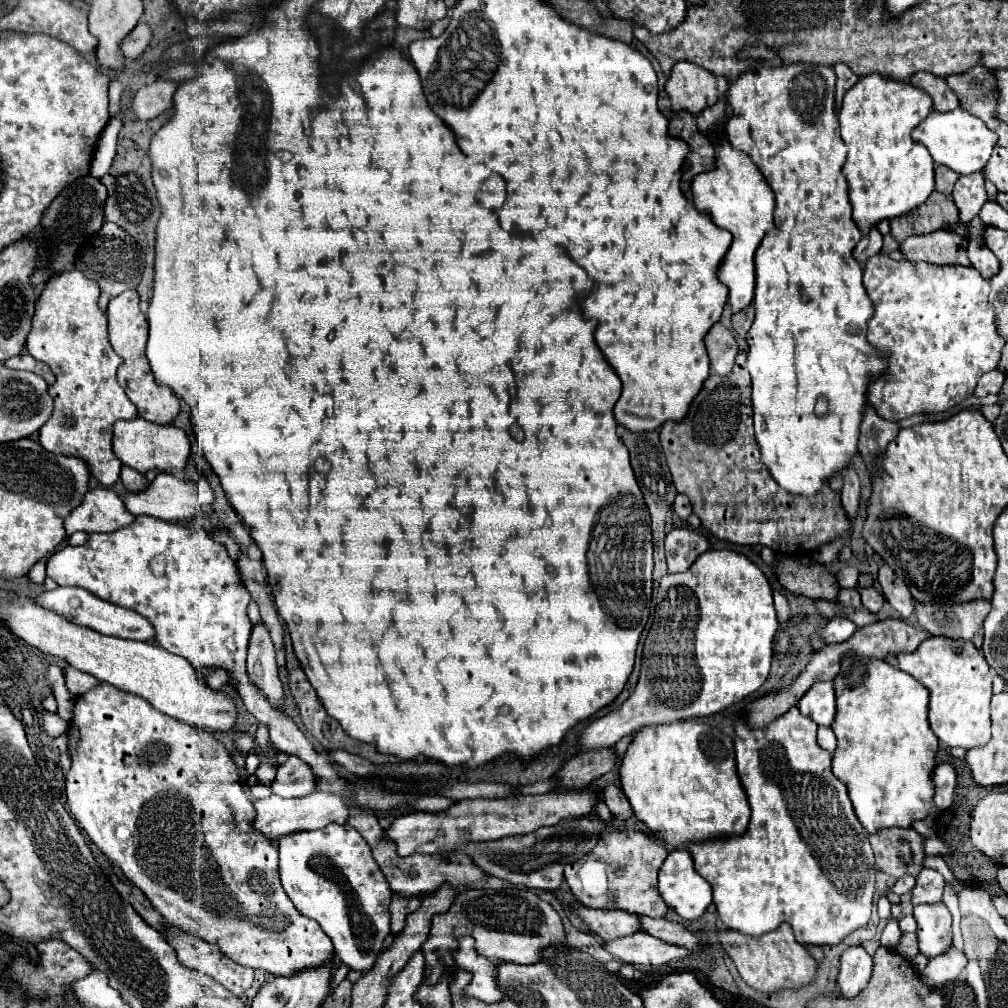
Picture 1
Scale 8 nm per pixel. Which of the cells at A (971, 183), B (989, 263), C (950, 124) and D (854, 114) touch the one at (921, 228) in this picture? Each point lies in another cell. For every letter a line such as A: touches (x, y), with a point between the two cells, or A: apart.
A: touches (957, 210)
B: apart
C: touches (948, 167)
D: touches (908, 212)

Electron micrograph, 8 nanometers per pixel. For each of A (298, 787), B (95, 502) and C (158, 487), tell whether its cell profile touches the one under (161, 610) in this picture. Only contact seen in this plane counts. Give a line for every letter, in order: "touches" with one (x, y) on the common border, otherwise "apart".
A: touches (308, 767)
B: touches (114, 530)
C: touches (162, 519)

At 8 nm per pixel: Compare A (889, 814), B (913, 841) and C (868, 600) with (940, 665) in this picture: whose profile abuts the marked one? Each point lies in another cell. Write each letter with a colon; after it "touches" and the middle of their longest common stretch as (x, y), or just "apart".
A: touches (928, 699)
B: apart
C: apart

